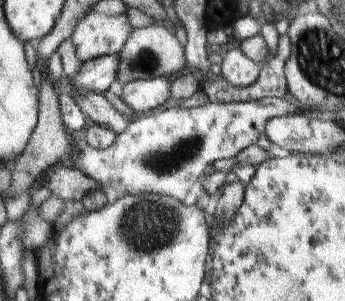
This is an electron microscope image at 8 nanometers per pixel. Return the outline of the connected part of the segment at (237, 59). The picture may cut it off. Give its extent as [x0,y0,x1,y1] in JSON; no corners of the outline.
[221,49,260,88]

